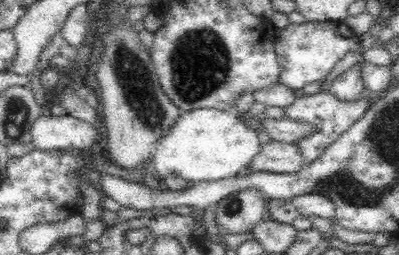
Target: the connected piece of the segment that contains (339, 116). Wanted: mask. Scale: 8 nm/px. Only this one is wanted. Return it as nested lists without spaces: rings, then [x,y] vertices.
[[[331,92],[313,94],[313,96],[306,96],[304,98],[298,98],[298,100],[291,104],[291,106],[284,109],[285,117],[293,121],[298,121],[299,123],[307,123],[313,127],[315,130],[311,134],[301,136],[297,142],[295,142],[295,147],[299,148],[299,155],[305,163],[309,164],[313,160],[321,157],[324,154],[325,148],[330,146],[341,134],[344,134],[349,130],[349,126],[353,125],[353,122],[357,122],[365,110],[368,110],[369,106],[374,99],[366,100],[364,98],[358,99],[353,103],[337,101],[337,98],[331,95]]]

